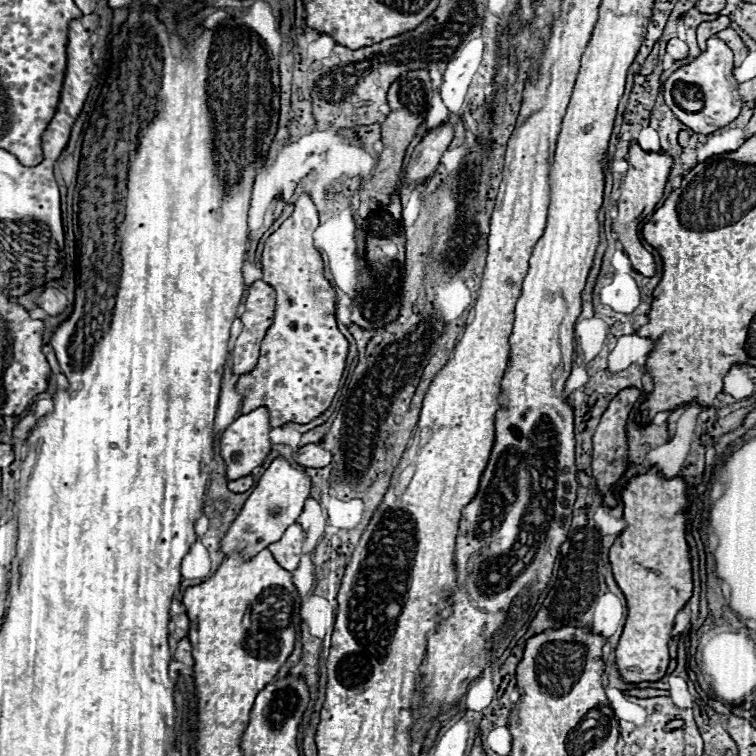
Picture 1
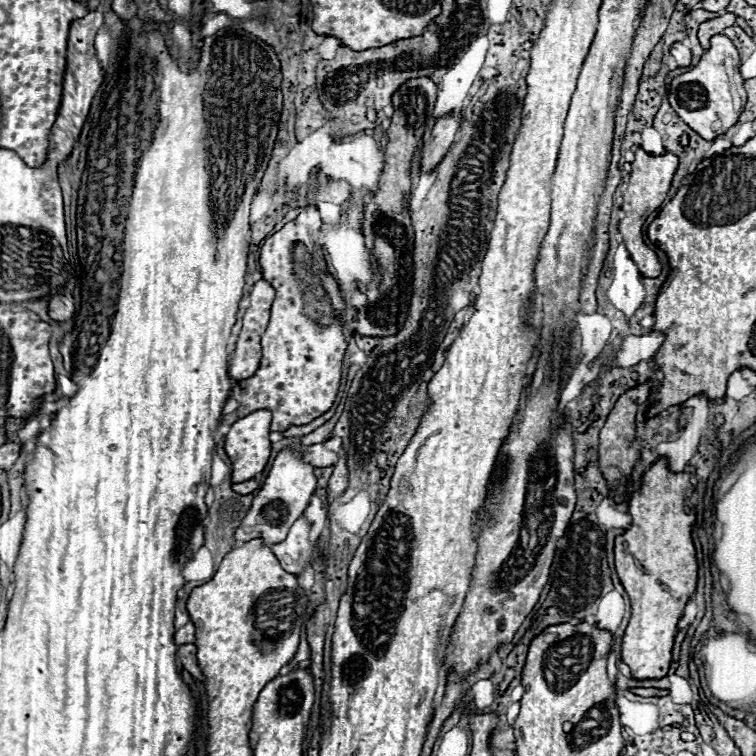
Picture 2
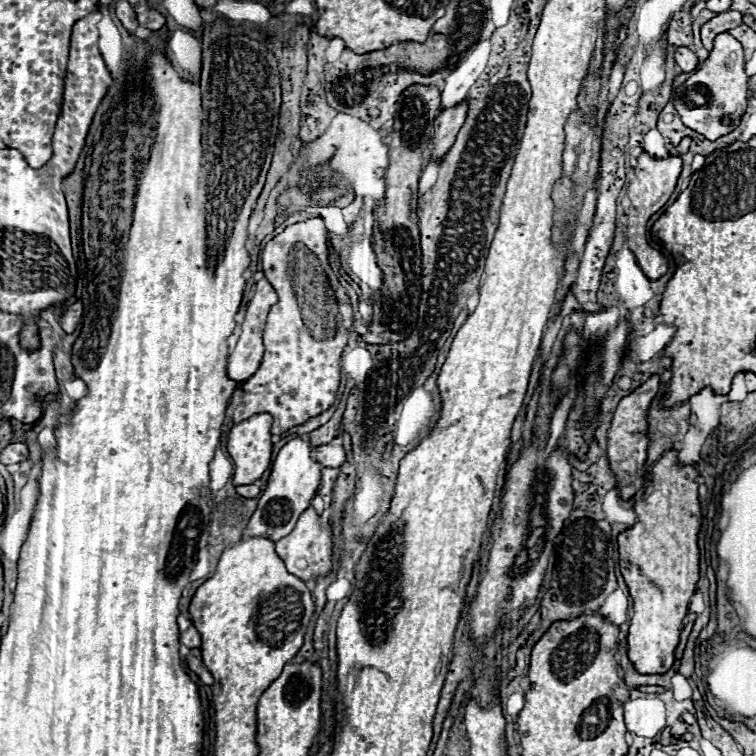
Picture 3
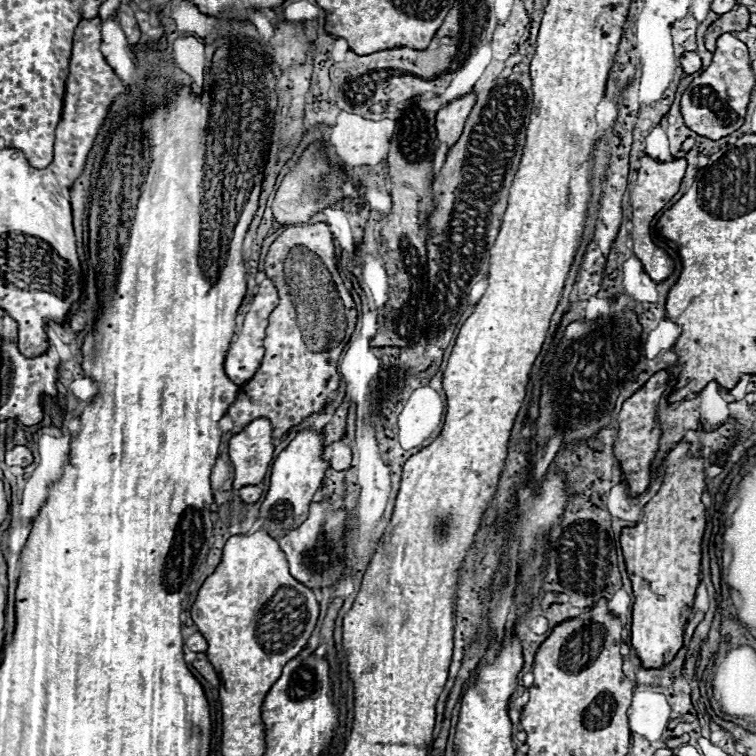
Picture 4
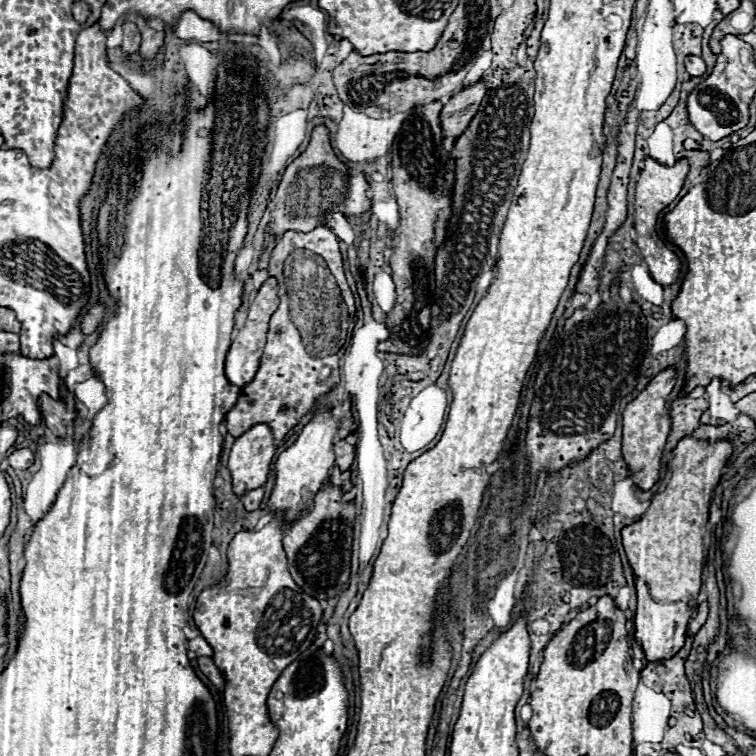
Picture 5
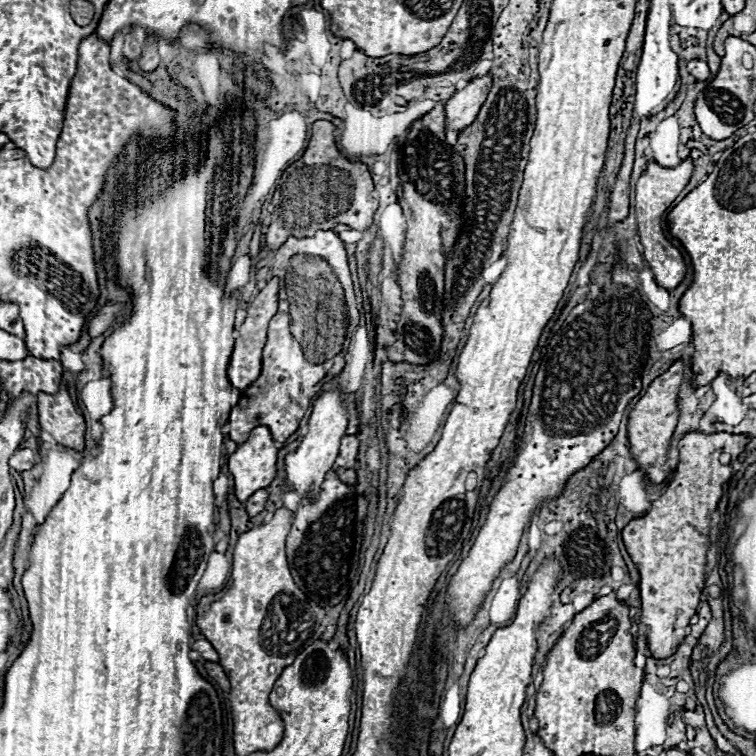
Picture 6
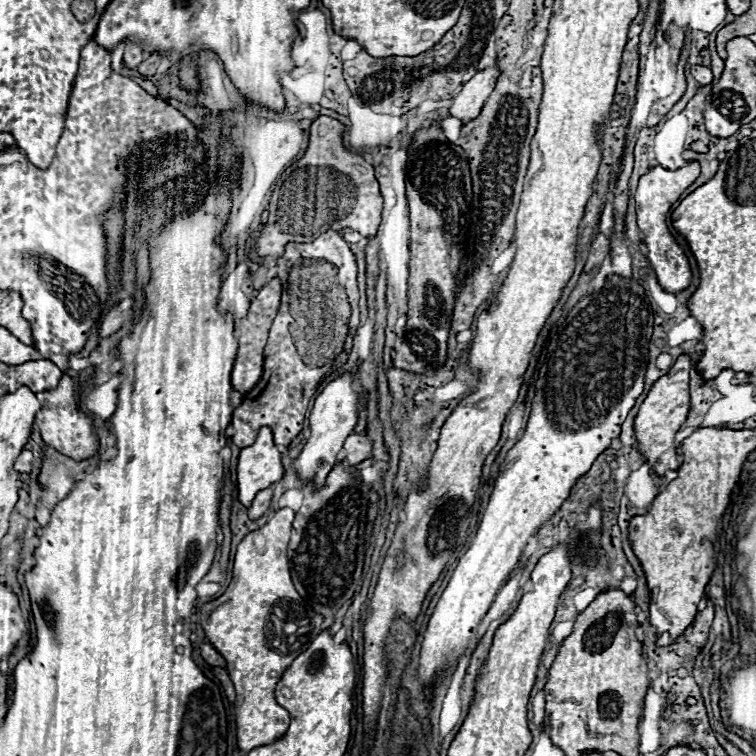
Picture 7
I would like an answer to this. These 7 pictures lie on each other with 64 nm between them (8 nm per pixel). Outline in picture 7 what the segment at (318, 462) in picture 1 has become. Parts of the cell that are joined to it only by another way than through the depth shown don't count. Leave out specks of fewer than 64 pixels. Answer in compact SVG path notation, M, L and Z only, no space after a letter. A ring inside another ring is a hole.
M350 434L344 442L342 456L350 466L364 462L368 456L372 456L372 440L362 434Z

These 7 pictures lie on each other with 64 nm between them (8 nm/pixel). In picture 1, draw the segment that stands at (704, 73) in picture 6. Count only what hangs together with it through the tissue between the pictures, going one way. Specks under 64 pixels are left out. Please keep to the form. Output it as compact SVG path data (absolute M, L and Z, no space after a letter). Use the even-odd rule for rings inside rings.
M672 38L672 40L668 42L668 46L666 46L666 52L668 52L674 60L686 60L686 56L688 56L688 46L686 46L686 42L682 42L682 40L678 40L678 38Z

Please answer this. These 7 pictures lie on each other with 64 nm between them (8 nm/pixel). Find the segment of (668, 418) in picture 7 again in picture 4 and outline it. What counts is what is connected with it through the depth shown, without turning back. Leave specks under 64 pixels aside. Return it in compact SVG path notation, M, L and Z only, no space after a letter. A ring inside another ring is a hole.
M668 370L656 372L632 398L624 402L618 414L618 440L614 444L614 454L620 462L624 480L628 482L632 496L642 494L652 480L652 460L656 456L662 436L662 424L656 420L656 412L658 412L658 402L668 388L668 378L670 378Z

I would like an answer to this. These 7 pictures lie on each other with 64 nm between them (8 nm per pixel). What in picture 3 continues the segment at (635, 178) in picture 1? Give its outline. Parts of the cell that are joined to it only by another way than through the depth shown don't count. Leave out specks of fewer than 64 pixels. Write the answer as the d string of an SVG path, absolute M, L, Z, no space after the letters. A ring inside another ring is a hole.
M642 152L642 156L638 158L638 166L634 168L636 178L628 184L628 198L632 202L630 210L628 210L628 224L626 224L626 238L628 238L628 246L634 252L634 256L638 258L638 264L642 268L642 272L650 278L650 280L658 280L666 274L668 270L668 260L654 250L648 244L648 234L646 234L646 226L652 214L656 214L672 196L678 176L682 172L682 158L680 156L670 156L670 158L652 158L646 152Z

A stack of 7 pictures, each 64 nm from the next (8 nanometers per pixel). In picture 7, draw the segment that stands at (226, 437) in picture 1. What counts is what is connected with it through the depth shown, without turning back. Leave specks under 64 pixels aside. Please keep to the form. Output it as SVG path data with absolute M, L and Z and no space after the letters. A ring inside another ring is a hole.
M262 428L258 432L258 438L252 446L248 448L242 448L240 452L240 458L238 458L238 498L240 502L250 508L254 496L272 486L274 482L278 482L280 478L284 476L284 466L282 466L282 454L278 452L276 444L274 444L274 436L272 436L272 430L270 428Z

